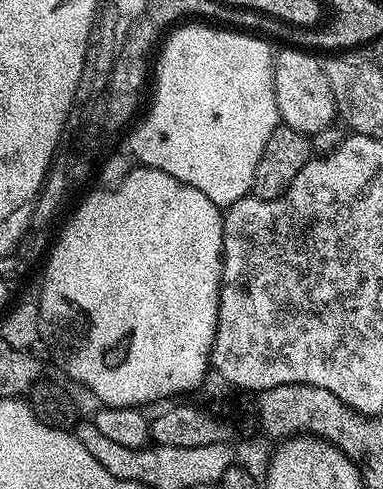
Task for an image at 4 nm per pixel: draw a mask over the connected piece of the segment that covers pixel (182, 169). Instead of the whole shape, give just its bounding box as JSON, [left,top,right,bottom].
[129,25,281,209]

